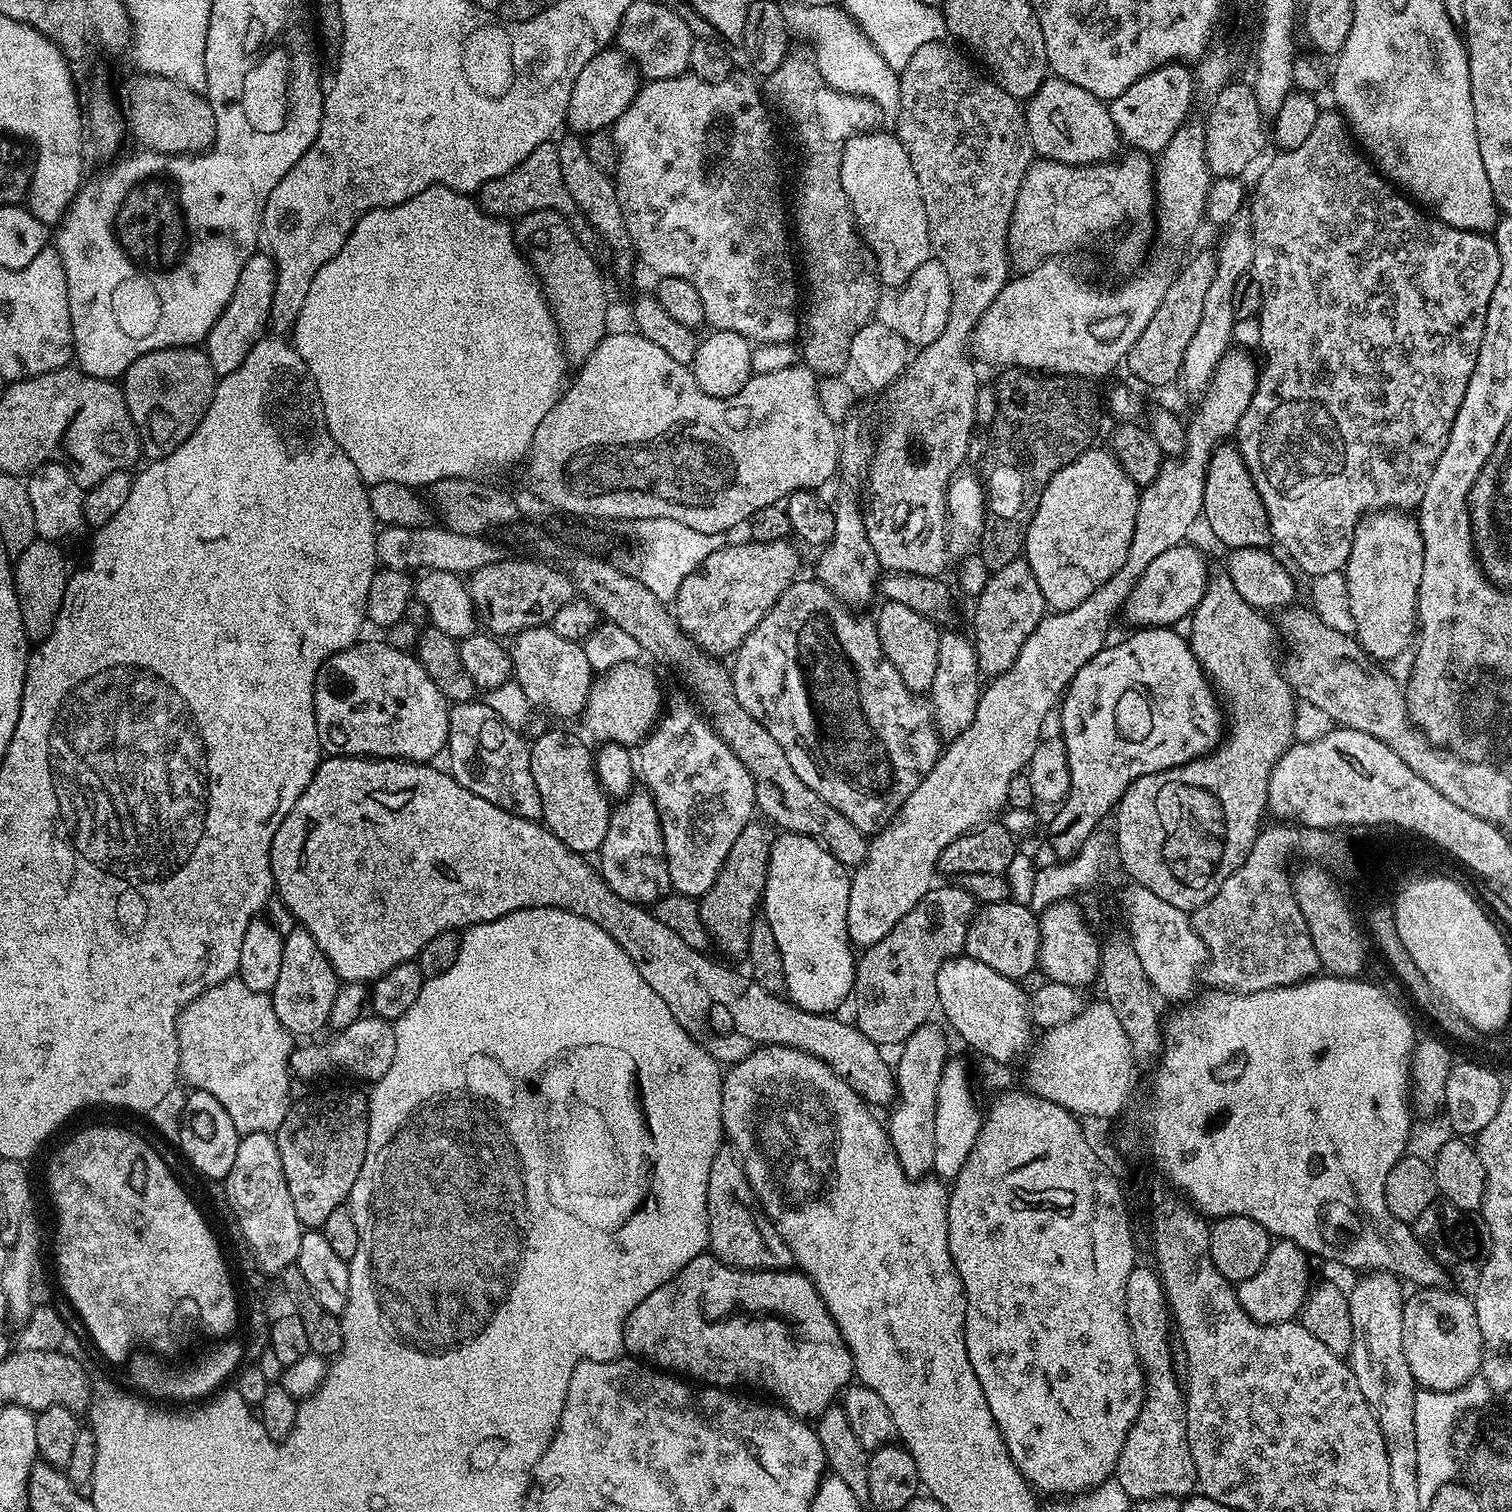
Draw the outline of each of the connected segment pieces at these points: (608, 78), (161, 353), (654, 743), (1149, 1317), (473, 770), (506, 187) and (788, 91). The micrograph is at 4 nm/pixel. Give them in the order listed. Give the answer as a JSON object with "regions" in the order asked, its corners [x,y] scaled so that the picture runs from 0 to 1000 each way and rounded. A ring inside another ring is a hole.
{"regions":[[[[407,30],[400,32],[399,34],[393,36],[393,38],[388,41],[388,44],[385,44],[385,49],[382,49],[380,60],[377,60],[375,84],[378,84],[376,85],[381,89],[404,85],[407,79],[411,78],[411,75],[414,75],[424,58],[425,51],[419,40]]],[[[132,229],[108,230],[94,234],[81,249],[82,265],[90,286],[93,288],[95,301],[99,305],[106,304],[118,298],[134,279],[143,260],[143,245],[139,242],[137,232]]],[[[442,460],[441,461],[440,468],[438,469],[438,473],[433,479],[433,481],[429,485],[429,487],[427,487],[425,491],[423,493],[422,513],[423,515],[423,513],[426,515],[424,516],[425,521],[428,521],[429,524],[431,526],[433,533],[435,536],[435,541],[437,542],[437,546],[438,546],[438,554],[439,555],[439,559],[440,560],[440,570],[442,571],[442,575],[443,575],[443,583],[444,584],[444,587],[449,592],[462,594],[468,591],[470,586],[472,586],[472,583],[475,581],[475,578],[480,570],[480,565],[483,565],[483,560],[485,560],[488,552],[491,552],[491,549],[498,542],[497,537],[499,538],[501,534],[500,526],[499,525],[499,515],[496,512],[496,509],[493,509],[492,505],[487,501],[485,496],[483,495],[481,491],[474,485],[473,481],[472,481],[470,478],[464,473],[462,468],[461,468],[454,460],[452,460],[443,461]]],[[[752,837],[750,840],[747,840],[747,845],[745,848],[745,869],[751,895],[754,896],[754,903],[757,905],[758,920],[755,933],[745,948],[745,954],[742,956],[742,962],[738,968],[737,978],[742,983],[742,985],[745,985],[746,991],[749,993],[767,989],[785,991],[792,984],[791,970],[784,951],[784,919],[781,913],[780,915],[778,913],[778,905],[775,903],[775,889],[772,887],[772,878],[774,881],[772,858],[770,856],[769,849],[767,849],[767,842],[764,838]]],[[[309,463],[305,466],[299,466],[296,470],[296,491],[295,501],[299,505],[298,513],[308,522],[316,525],[316,528],[321,528],[321,530],[327,530],[332,536],[349,542],[356,543],[358,540],[358,528],[356,528],[356,522],[353,520],[353,512],[351,512],[351,492],[343,487],[342,482],[335,478],[321,464]]],[[[363,94],[357,95],[340,112],[332,115],[332,118],[327,118],[317,124],[316,136],[324,143],[331,144],[343,144],[349,143],[351,140],[369,140],[374,144],[377,144],[378,154],[387,163],[392,163],[396,159],[391,147],[384,140],[384,138],[377,131],[377,126],[374,126],[374,120],[372,120],[372,110],[369,107],[368,96]]],[[[522,31],[520,38],[515,46],[512,46],[504,56],[504,61],[507,68],[516,73],[516,77],[524,84],[526,93],[529,95],[529,101],[532,103],[532,109],[529,111],[529,120],[526,122],[526,130],[522,132],[522,146],[525,149],[525,159],[529,161],[529,167],[532,169],[530,183],[534,185],[534,210],[530,212],[530,225],[532,222],[531,240],[534,241],[540,249],[554,249],[562,243],[563,235],[562,229],[565,221],[570,218],[577,211],[579,203],[582,201],[583,188],[579,182],[579,171],[573,161],[569,158],[566,152],[566,146],[563,143],[563,137],[557,126],[557,99],[562,91],[568,87],[576,87],[583,81],[581,69],[576,68],[571,63],[562,63],[550,58],[544,52],[540,43],[540,38],[536,31]]]]}

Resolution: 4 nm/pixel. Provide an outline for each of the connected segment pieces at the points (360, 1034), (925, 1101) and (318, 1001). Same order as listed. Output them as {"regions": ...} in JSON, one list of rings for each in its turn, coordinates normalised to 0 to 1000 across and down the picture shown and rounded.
{"regions":[[[[243,671],[220,685],[218,688],[212,690],[204,689],[202,692],[195,692],[191,698],[191,708],[195,712],[208,713],[221,705],[241,713],[243,716],[248,716],[251,714],[253,710],[255,710],[261,701],[263,687],[261,678],[259,675]]],[[[618,676],[607,679],[607,681],[604,681],[604,684],[602,684],[602,687],[598,688],[595,696],[595,699],[591,701],[594,726],[589,733],[590,739],[586,741],[586,745],[597,774],[600,778],[611,779],[616,775],[618,734],[620,731],[620,716],[623,716],[623,708],[624,703],[628,700],[628,696],[624,683]]],[[[196,612],[194,614],[193,617],[190,617],[188,619],[187,639],[184,644],[184,649],[181,652],[180,657],[179,657],[180,667],[181,671],[184,671],[184,676],[187,676],[187,679],[190,683],[192,683],[194,686],[204,685],[201,687],[206,687],[208,686],[206,685],[208,683],[212,683],[214,680],[216,681],[218,679],[218,667],[221,665],[221,660],[224,657],[226,649],[218,639],[216,631],[213,631],[209,621],[201,614]]]]}

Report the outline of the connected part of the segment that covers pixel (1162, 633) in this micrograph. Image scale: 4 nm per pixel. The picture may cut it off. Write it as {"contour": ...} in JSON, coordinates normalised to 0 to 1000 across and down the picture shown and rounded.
{"contour":[[[757,414],[749,417],[751,419],[747,423],[731,427],[723,437],[716,440],[716,443],[713,443],[704,458],[700,468],[700,484],[705,493],[708,520],[705,528],[698,535],[698,540],[693,545],[693,556],[698,565],[696,567],[710,566],[728,547],[728,542],[736,539],[743,523],[753,515],[786,505],[807,494],[811,484],[808,464],[801,450],[797,447],[796,442],[792,438],[788,425],[784,421],[782,423],[778,417],[775,414]]]}

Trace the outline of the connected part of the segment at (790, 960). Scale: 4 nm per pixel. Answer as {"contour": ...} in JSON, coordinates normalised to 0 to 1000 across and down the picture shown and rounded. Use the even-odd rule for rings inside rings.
{"contour":[[[519,550],[510,560],[504,606],[509,610],[517,628],[521,661],[534,669],[552,670],[566,653],[567,632],[561,620],[560,607],[563,588],[562,575],[535,553]]]}

